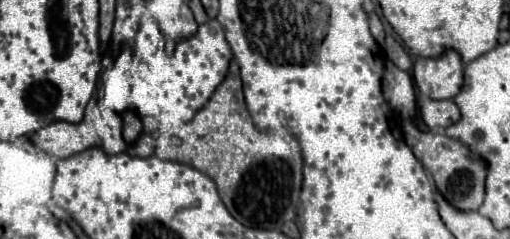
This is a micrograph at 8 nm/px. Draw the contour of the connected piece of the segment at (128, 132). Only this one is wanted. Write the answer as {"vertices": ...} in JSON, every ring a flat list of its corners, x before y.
{"vertices":[[123,111,123,137,127,143,133,143,141,135,141,119,135,111]]}

